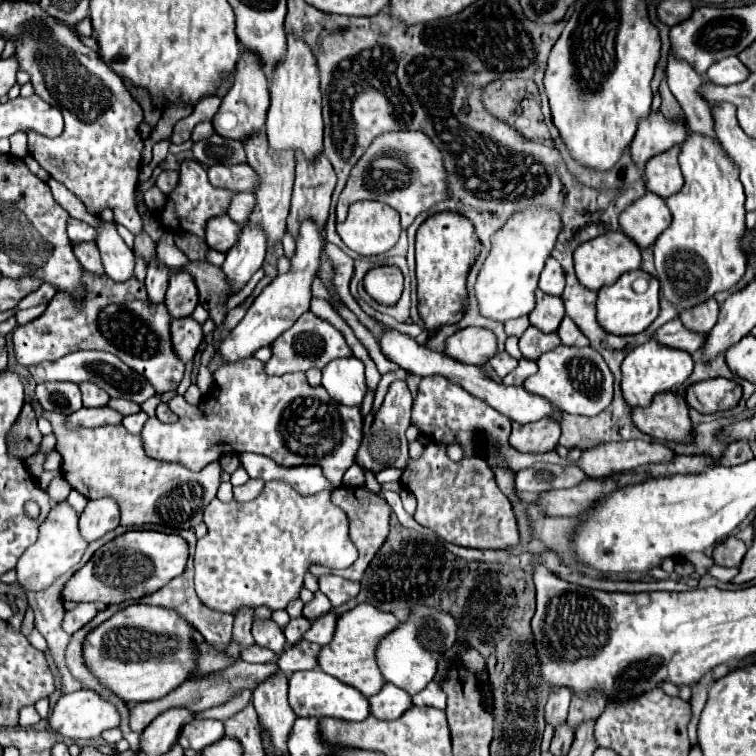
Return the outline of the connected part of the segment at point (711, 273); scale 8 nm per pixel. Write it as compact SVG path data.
M690 133L682 143L678 163L684 175L684 187L680 193L666 199L666 205L672 213L670 227L656 239L654 243L654 259L660 281L662 295L676 305L678 311L704 303L704 299L712 297L718 291L726 291L734 287L746 271L746 257L740 247L740 239L746 231L744 225L744 189L738 179L736 163L724 153L720 143L708 135Z

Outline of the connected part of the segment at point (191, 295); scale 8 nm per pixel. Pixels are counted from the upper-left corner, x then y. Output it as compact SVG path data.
M188 271L172 273L166 291L166 307L172 317L188 317L198 305L198 289Z

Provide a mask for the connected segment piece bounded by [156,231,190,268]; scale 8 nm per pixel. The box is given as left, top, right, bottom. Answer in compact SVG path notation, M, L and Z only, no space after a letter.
M164 232L161 240L156 244L156 254L158 259L169 268L180 268L187 265L190 260L175 246L174 234Z

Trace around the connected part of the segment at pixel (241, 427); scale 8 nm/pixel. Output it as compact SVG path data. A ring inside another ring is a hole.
M242 359L234 365L222 365L216 369L216 375L220 377L220 385L212 391L208 397L208 411L204 409L204 403L190 405L186 399L180 399L180 405L186 405L186 417L180 417L176 423L162 423L158 417L150 417L142 429L144 449L150 457L164 459L164 461L176 461L192 471L204 469L208 463L218 461L222 455L228 453L260 453L264 457L270 457L278 465L294 467L294 465L318 465L322 467L324 477L338 487L342 483L342 477L346 469L354 463L354 455L358 451L360 439L362 439L362 413L360 407L346 407L342 403L336 403L328 397L326 389L322 385L312 387L304 373L286 373L280 377L266 375L264 363L258 359ZM308 399L316 399L316 403L308 405Z

